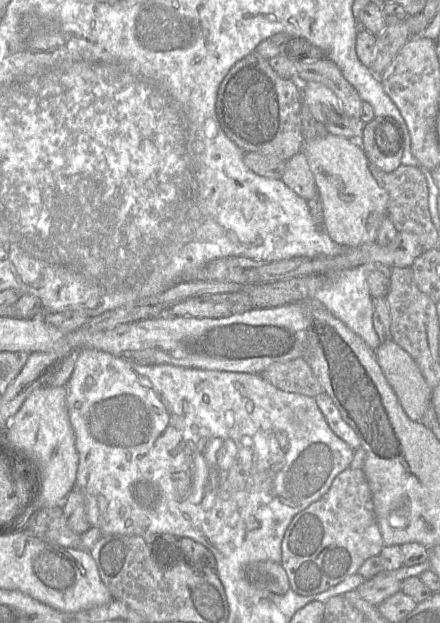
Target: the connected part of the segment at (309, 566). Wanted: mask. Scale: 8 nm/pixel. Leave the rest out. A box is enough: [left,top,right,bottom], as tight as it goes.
[281,467,384,596]

